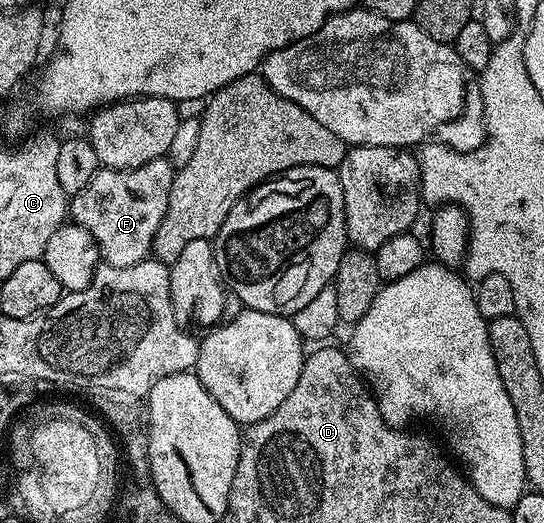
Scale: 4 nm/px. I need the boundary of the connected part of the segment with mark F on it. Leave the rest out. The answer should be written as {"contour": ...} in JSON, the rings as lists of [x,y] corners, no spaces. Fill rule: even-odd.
{"contour":[[[168,157],[156,158],[147,164],[143,164],[139,168],[131,168],[130,170],[106,170],[104,168],[97,171],[95,176],[91,176],[91,182],[78,194],[72,195],[67,202],[67,214],[76,225],[87,228],[87,232],[91,232],[91,236],[97,241],[97,247],[101,253],[101,262],[106,266],[114,266],[115,268],[127,268],[145,261],[150,257],[153,249],[153,241],[155,240],[155,232],[159,232],[159,224],[163,224],[163,216],[167,212],[167,200],[171,196],[171,184],[173,183],[173,175],[175,167]]]}

